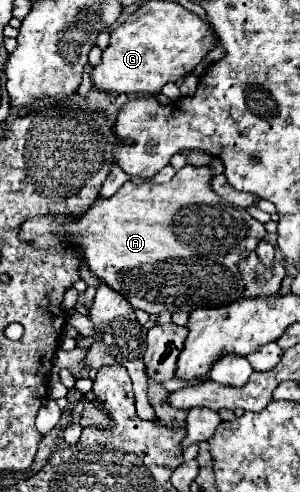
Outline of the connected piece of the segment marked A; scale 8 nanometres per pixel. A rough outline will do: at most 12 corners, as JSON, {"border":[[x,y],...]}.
{"border":[[208,167],[124,183],[20,239],[150,315],[238,301],[266,237]]}

